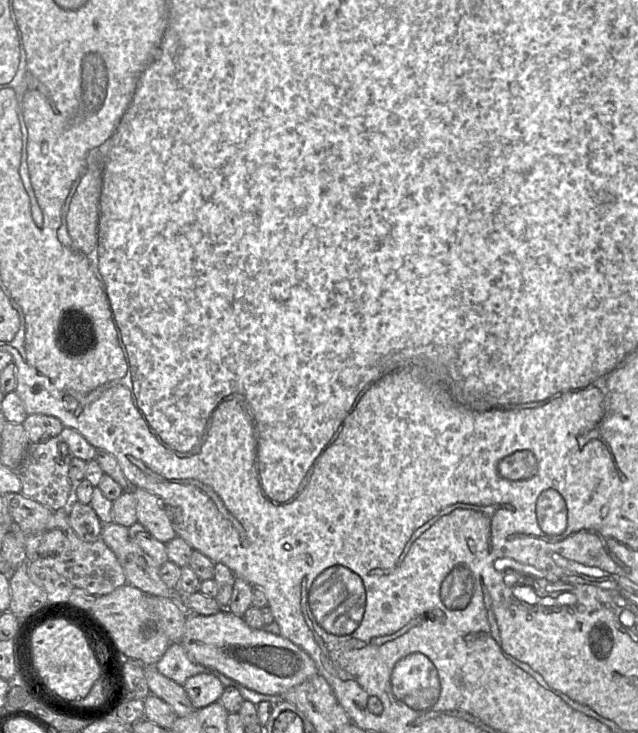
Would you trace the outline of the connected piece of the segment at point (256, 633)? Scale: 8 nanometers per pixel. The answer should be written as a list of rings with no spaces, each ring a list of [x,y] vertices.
[[[228,609],[214,615],[188,613],[180,642],[194,663],[217,670],[243,686],[266,695],[281,695],[318,673],[310,655],[281,635],[249,627]]]

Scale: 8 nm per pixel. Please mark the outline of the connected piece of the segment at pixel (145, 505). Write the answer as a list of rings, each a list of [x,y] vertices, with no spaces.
[[[132,488],[136,498],[137,519],[158,541],[167,544],[177,534],[159,498],[153,493]]]

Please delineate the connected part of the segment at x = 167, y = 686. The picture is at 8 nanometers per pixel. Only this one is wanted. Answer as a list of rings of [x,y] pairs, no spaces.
[[[155,666],[145,667],[145,676],[149,687],[149,694],[165,701],[175,712],[177,717],[186,717],[195,709],[183,685],[162,675]]]

